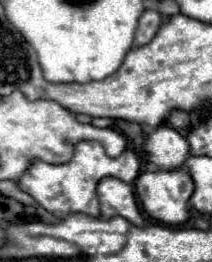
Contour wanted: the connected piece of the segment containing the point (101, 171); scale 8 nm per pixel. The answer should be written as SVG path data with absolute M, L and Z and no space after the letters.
M79 142L75 144L73 158L67 164L47 164L43 160L31 160L29 168L21 174L17 180L17 186L33 196L33 200L43 206L47 212L55 214L57 218L63 218L67 214L79 212L89 216L99 216L99 200L95 196L97 182L101 178L115 176L125 182L133 182L135 176L139 176L139 160L135 152L125 150L121 156L111 158L105 154L103 146L99 142Z

